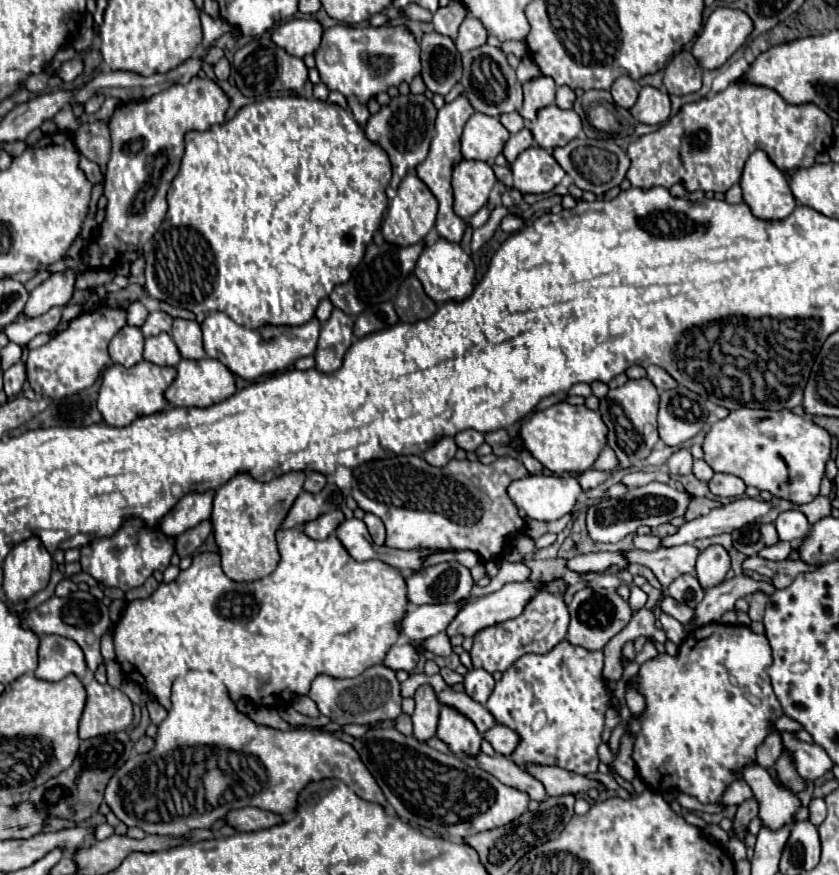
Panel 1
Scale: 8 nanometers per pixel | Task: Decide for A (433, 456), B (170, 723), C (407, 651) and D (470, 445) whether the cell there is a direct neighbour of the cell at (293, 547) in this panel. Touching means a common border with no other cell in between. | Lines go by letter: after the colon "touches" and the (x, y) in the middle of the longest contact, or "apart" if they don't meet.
A: apart
B: touches (208, 671)
C: touches (388, 650)
D: apart

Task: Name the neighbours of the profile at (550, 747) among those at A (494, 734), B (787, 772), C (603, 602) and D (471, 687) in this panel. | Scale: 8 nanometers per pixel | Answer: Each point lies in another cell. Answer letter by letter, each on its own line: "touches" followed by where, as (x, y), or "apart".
A: touches (514, 731)
B: apart
C: touches (582, 646)
D: touches (491, 693)

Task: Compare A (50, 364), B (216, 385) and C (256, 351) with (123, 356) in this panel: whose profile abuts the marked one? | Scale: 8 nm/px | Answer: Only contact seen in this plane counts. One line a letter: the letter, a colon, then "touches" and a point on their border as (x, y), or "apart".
A: touches (110, 342)
B: apart
C: apart

